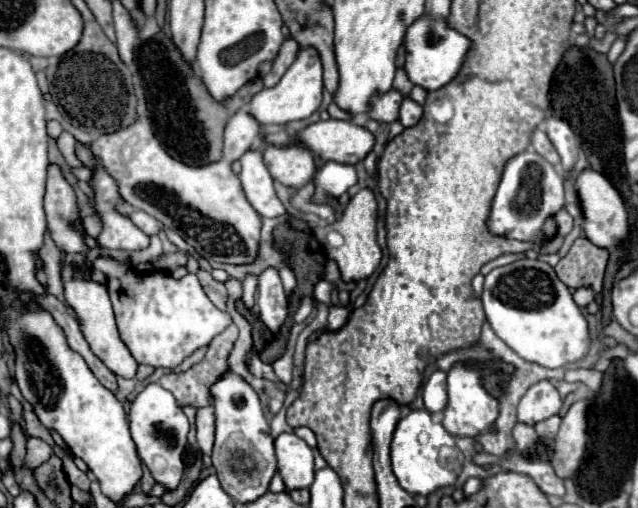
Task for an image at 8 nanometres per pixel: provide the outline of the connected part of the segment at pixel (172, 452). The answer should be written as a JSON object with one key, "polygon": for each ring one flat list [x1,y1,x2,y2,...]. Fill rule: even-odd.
{"polygon":[[149,384,133,402,131,402,131,436,137,446,137,454,143,464,149,468,151,476,157,484,165,486,167,492,173,492,183,474,183,460,181,454,187,446,187,432,189,422,183,410,177,406,173,394,159,384]]}

